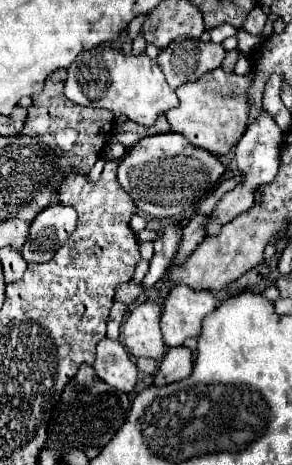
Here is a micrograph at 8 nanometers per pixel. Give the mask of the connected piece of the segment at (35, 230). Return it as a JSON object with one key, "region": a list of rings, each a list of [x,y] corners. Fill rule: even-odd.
{"region":[[[55,203],[43,209],[29,231],[29,241],[25,241],[21,255],[33,263],[47,263],[55,251],[69,239],[77,229],[77,211],[69,205]]]}

